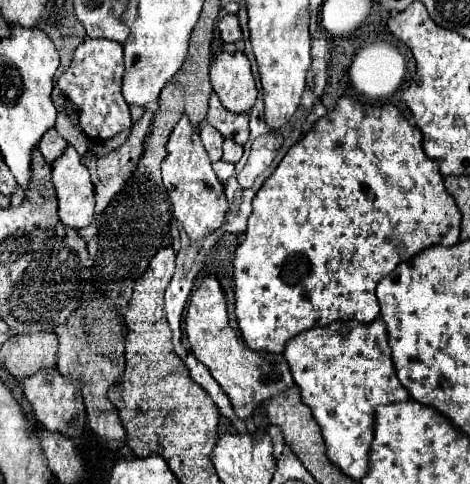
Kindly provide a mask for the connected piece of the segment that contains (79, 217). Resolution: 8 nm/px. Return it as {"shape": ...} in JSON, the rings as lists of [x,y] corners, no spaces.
{"shape":[[[72,145],[52,163],[52,183],[58,193],[60,221],[72,229],[88,227],[94,215],[94,185]]]}

